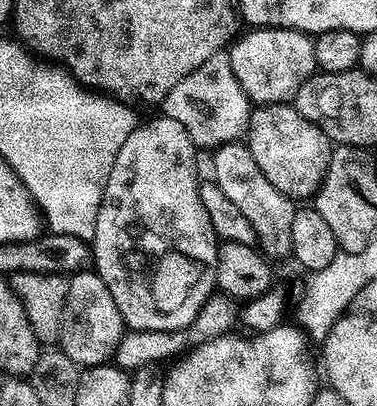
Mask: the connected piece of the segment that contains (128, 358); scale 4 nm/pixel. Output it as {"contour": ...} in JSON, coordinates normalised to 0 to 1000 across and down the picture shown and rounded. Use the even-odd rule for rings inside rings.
{"contour":[[[594,722],[562,724],[557,736],[523,771],[523,781],[477,815],[353,815],[340,813],[324,830],[305,862],[302,892],[340,919],[355,919],[371,904],[401,904],[411,894],[440,897],[462,889],[509,855],[533,850],[546,837],[573,835],[581,825],[621,818],[629,788],[637,783],[637,749]]]}

